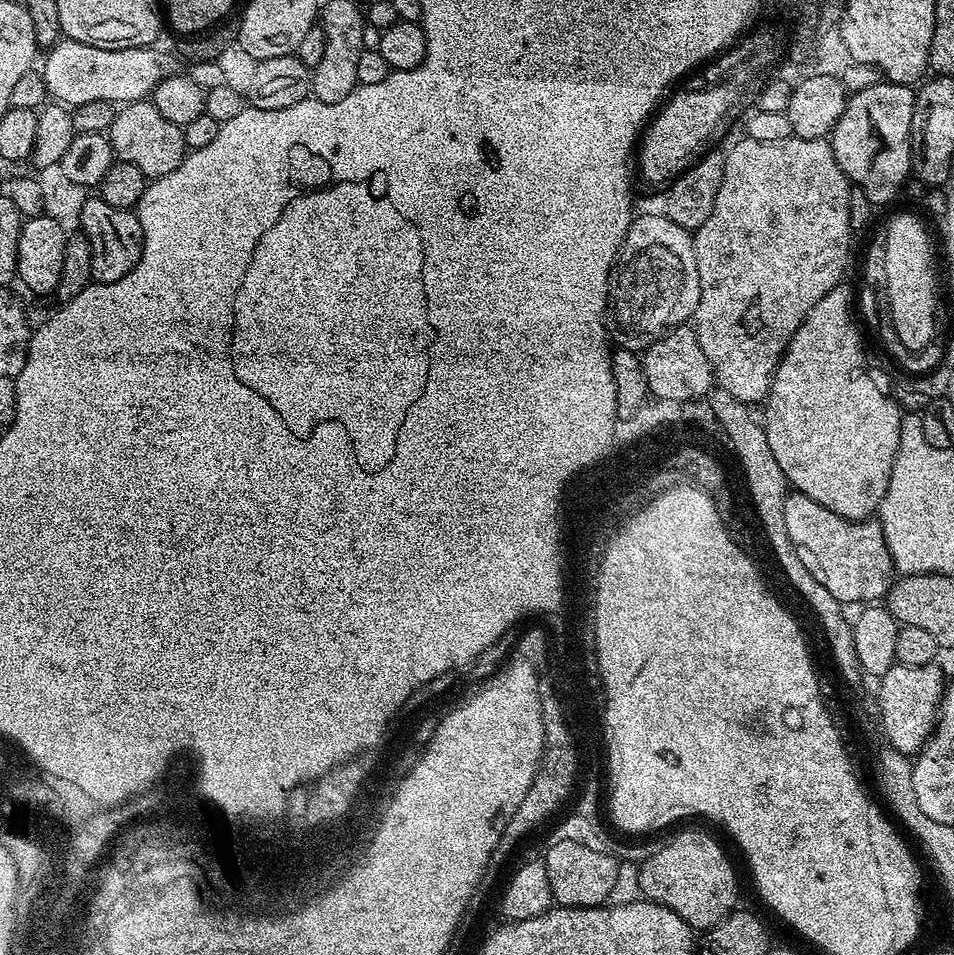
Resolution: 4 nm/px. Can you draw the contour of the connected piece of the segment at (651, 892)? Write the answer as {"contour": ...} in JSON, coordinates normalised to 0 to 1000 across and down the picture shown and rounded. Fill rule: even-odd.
{"contour":[[[721,867],[696,880],[688,894],[670,906],[670,937],[698,949],[727,974],[741,974],[773,950],[771,913],[759,888],[742,871]]]}

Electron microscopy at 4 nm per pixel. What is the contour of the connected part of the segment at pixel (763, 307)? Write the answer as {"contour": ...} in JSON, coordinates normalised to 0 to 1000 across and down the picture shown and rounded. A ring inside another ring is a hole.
{"contour":[[[830,141],[826,147],[816,149],[797,149],[783,145],[762,156],[761,159],[761,182],[757,182],[757,195],[753,195],[753,207],[748,207],[748,220],[744,220],[744,228],[736,232],[736,237],[729,240],[725,257],[732,274],[732,291],[734,292],[734,315],[730,321],[727,342],[730,353],[737,357],[737,371],[744,379],[747,395],[753,401],[759,403],[761,413],[769,413],[779,423],[792,425],[804,416],[809,394],[822,374],[824,362],[828,354],[841,341],[845,329],[874,304],[874,299],[886,292],[885,284],[889,281],[889,267],[893,264],[893,250],[895,244],[891,237],[891,203],[894,194],[889,192],[887,182],[883,182],[883,174],[878,174],[878,165],[874,165],[874,157],[867,146],[842,147]]]}

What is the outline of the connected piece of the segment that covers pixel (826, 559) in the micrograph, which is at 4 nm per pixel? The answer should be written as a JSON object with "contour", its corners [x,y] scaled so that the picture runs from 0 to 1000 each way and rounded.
{"contour":[[[833,513],[827,514],[824,530],[820,530],[820,539],[824,547],[824,559],[828,559],[828,568],[832,568],[836,584],[841,584],[841,590],[853,600],[857,609],[862,609],[862,614],[866,614],[866,618],[870,618],[870,622],[874,622],[878,631],[901,635],[907,630],[922,630],[930,625],[937,610],[937,596],[921,543],[888,545]]]}

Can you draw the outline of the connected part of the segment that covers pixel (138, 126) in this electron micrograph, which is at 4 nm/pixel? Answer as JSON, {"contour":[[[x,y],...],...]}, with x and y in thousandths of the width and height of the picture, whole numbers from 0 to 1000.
{"contour":[[[154,104],[129,110],[111,141],[117,151],[121,166],[145,174],[152,186],[173,184],[178,182],[178,178],[187,178],[195,162],[192,133],[170,124],[170,119],[166,119],[166,115]]]}

